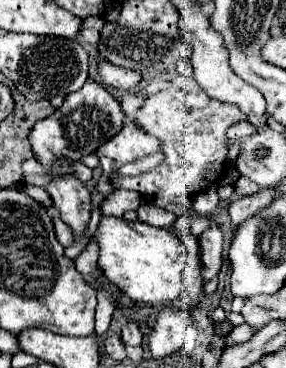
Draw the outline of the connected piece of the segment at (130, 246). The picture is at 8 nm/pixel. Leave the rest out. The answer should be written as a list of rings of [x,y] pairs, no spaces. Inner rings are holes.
[[[102,215],[96,231],[96,241],[98,241],[98,265],[104,277],[132,301],[158,307],[158,305],[172,305],[182,299],[184,307],[188,309],[192,309],[200,301],[204,283],[200,279],[200,257],[198,257],[196,237],[186,235],[184,239],[176,239],[168,229],[158,229],[142,221],[126,221],[122,217]]]

